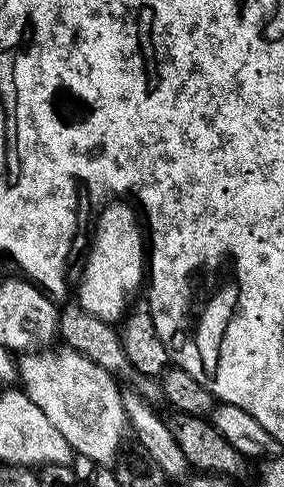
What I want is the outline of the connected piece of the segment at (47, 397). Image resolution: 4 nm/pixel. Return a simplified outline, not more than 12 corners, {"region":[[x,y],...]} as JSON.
{"region":[[69,346],[19,359],[20,386],[77,455],[127,435],[122,388]]}

